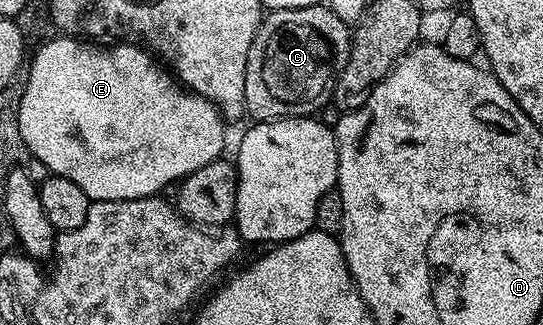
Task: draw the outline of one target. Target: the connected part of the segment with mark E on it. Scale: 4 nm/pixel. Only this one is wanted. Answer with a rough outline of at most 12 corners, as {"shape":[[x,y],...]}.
{"shape":[[56,37],[27,154],[89,200],[160,195],[226,120],[145,48]]}

